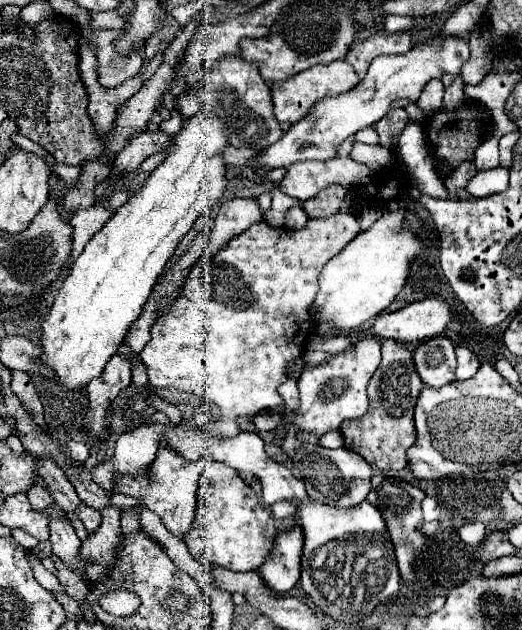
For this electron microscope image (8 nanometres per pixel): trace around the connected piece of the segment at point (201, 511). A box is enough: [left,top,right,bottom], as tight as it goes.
[183,461,293,571]

